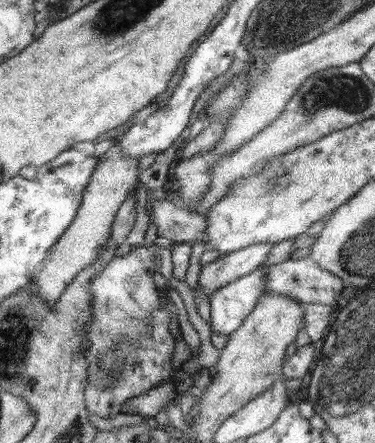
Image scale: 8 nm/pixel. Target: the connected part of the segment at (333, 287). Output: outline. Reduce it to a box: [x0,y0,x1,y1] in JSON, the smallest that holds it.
[263,256,344,306]

